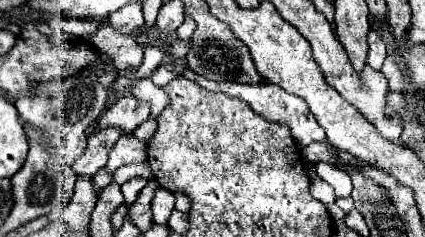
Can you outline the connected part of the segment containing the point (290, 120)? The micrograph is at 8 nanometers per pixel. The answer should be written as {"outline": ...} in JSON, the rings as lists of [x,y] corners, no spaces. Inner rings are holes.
{"outline":[[[186,70],[183,76],[194,80],[198,86],[202,86],[202,88],[206,88],[206,90],[210,90],[210,92],[222,92],[222,94],[226,94],[226,96],[230,96],[230,98],[240,98],[240,100],[248,102],[250,108],[252,108],[258,116],[262,116],[264,120],[268,120],[268,122],[276,122],[276,124],[288,126],[290,132],[292,132],[292,138],[296,140],[296,144],[298,144],[300,148],[308,146],[308,144],[314,142],[314,140],[326,140],[326,132],[322,132],[322,126],[316,124],[314,116],[310,116],[310,112],[308,112],[310,108],[306,108],[306,102],[304,102],[302,98],[294,96],[294,94],[286,94],[286,90],[278,88],[276,84],[262,82],[262,84],[256,84],[256,86],[244,86],[244,84],[238,84],[238,82],[210,82],[210,80],[206,80],[204,76],[198,76],[196,72],[190,72],[190,70]]]}

